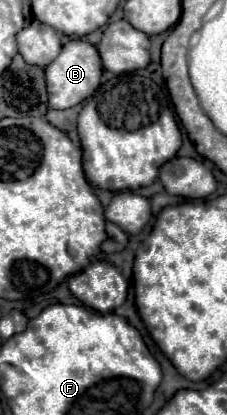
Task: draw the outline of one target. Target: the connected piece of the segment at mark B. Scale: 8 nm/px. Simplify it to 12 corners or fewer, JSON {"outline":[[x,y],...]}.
{"outline":[[69,40],[45,68],[49,108],[73,108],[101,84],[93,44]]}

